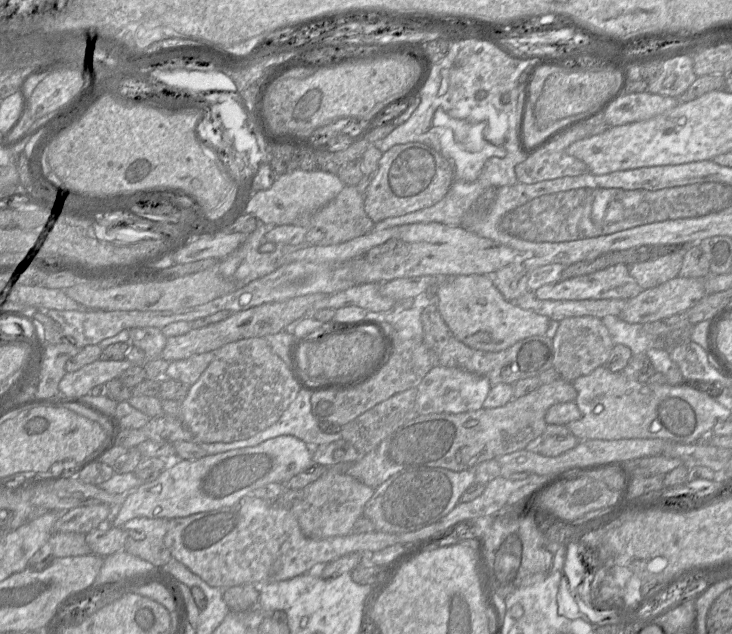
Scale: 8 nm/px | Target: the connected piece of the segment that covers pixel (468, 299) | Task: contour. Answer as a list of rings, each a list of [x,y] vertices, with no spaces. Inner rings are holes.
[[[458,275],[445,278],[435,294],[435,303],[453,335],[467,346],[490,352],[504,350],[517,341],[545,335],[550,319],[505,299],[492,276]]]

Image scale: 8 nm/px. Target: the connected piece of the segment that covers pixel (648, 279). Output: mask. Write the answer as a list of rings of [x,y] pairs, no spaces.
[[[677,248],[654,260],[628,265],[629,273],[642,289],[656,287],[679,275],[685,248]]]

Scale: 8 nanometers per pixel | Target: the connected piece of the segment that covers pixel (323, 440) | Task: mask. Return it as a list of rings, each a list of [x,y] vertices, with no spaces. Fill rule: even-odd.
[[[300,389],[296,398],[283,412],[277,422],[250,438],[233,442],[199,444],[207,455],[212,455],[229,450],[256,446],[281,435],[294,436],[309,446],[328,444],[341,439],[341,431],[330,434],[323,432],[319,428],[319,421],[315,418],[311,410],[311,395],[312,393]]]

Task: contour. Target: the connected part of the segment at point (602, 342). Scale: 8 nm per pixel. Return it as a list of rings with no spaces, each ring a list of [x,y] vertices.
[[[594,316],[567,317],[559,321],[552,343],[553,367],[569,382],[604,365],[615,345],[602,319]]]

